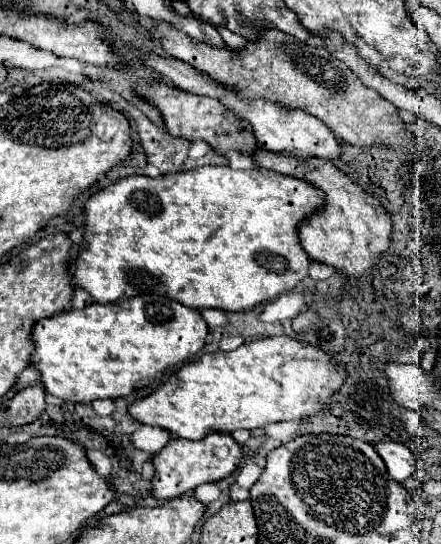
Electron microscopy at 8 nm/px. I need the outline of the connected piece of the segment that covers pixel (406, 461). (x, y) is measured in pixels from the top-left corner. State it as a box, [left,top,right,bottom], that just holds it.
[375,441,419,483]

